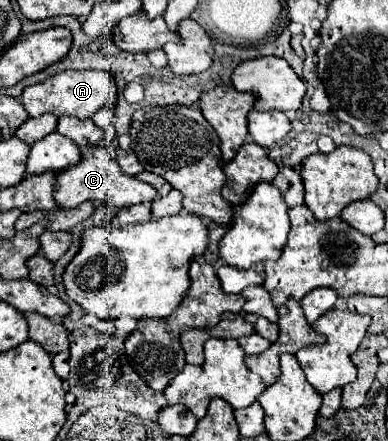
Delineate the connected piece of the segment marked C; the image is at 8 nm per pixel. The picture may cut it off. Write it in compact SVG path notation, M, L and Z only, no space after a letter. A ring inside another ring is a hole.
M93 147L91 151L83 153L83 161L67 171L57 173L57 181L55 181L55 189L53 189L53 197L57 201L59 207L63 209L73 209L77 205L81 205L83 201L93 201L93 203L105 203L117 209L123 209L117 213L117 223L119 225L131 225L131 223L147 223L153 219L151 215L151 207L147 207L159 193L139 181L137 177L129 177L121 171L119 163L109 155L109 151L105 147ZM137 203L145 203L145 205L137 205Z

